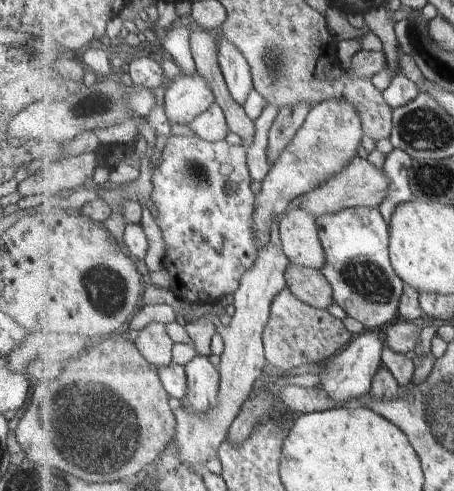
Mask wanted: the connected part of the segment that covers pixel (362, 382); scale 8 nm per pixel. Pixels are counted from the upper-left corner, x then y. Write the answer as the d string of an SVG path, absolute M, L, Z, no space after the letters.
M366 331L361 336L357 335L355 340L340 351L326 366L324 373L319 374L320 384L316 389L321 388L330 395L332 399L336 399L339 406L350 403L350 401L357 401L361 397L368 395L372 389L372 382L375 375L378 373L382 364L382 350L385 342L381 342L381 338Z

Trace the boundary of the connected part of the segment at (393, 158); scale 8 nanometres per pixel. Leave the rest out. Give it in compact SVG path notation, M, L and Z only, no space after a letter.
M394 147L386 158L383 167L390 180L390 189L378 209L388 223L399 203L415 198L411 192L411 186L409 186L409 168L411 166L413 166L413 157L403 148Z

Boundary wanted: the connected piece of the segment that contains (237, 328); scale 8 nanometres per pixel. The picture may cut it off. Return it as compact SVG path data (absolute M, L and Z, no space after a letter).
M269 244L259 250L254 267L242 278L240 288L234 293L235 313L228 326L221 326L219 332L225 340L220 355L220 402L204 415L189 412L180 406L173 410L176 414L176 440L183 458L202 473L207 460L217 457L220 446L227 438L229 426L235 422L243 402L252 395L255 386L263 380L263 368L268 358L264 347L264 330L270 319L272 302L278 294L288 287L286 270L291 264L283 248Z

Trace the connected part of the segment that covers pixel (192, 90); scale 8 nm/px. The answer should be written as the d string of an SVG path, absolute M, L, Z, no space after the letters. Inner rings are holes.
M182 72L164 93L164 112L170 124L190 125L216 101L209 83L199 75Z

